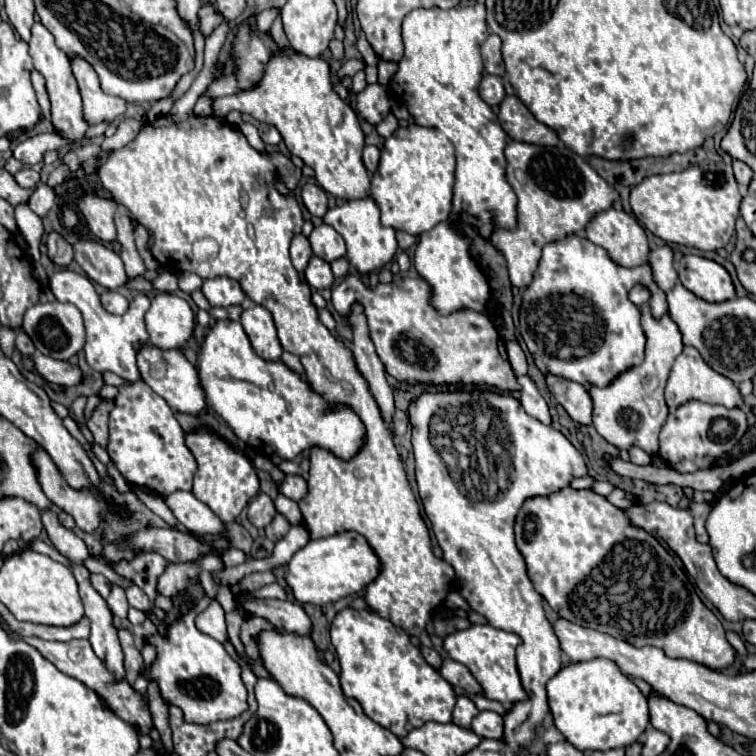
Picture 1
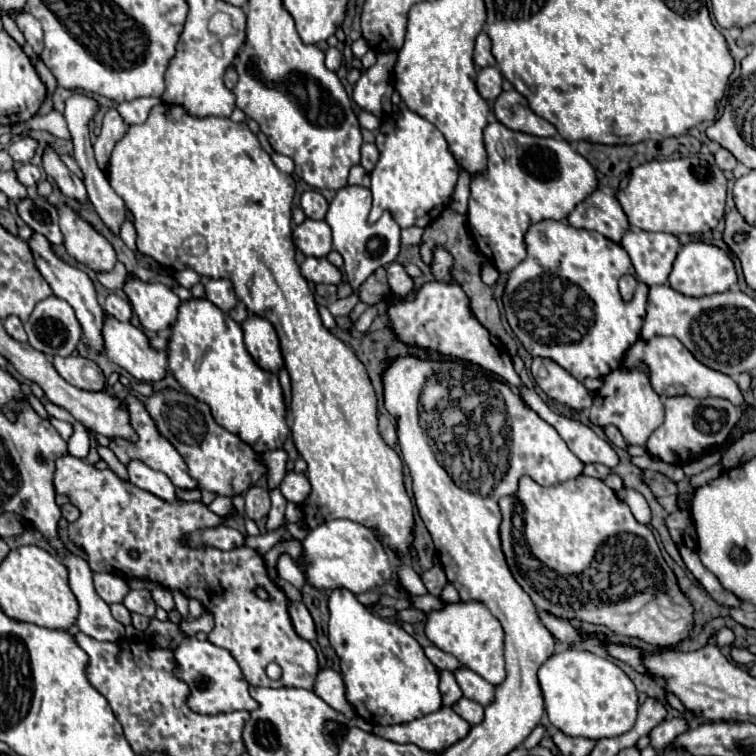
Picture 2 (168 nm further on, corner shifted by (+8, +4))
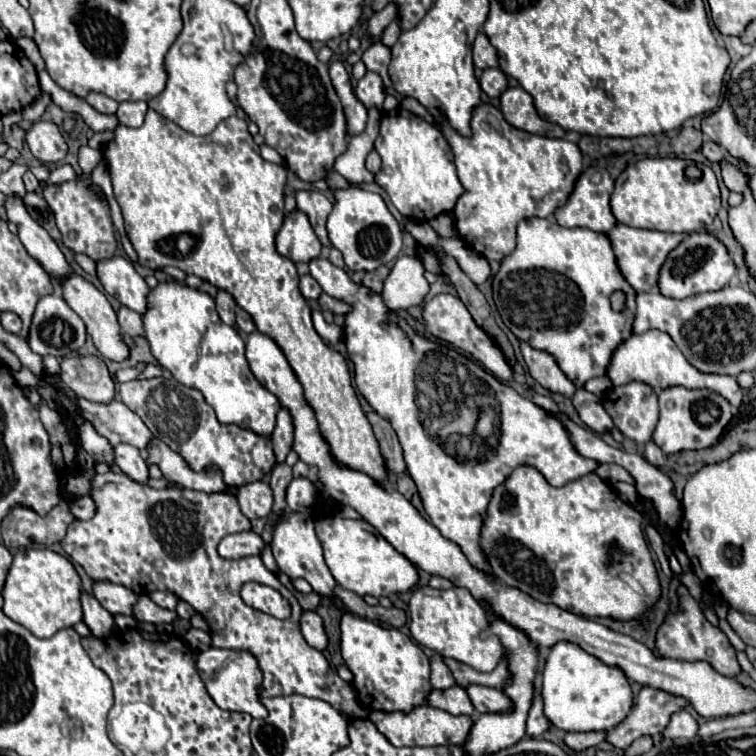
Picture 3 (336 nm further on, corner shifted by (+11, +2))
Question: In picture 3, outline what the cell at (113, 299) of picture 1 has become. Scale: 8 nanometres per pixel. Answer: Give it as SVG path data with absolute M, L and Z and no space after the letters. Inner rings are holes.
M121 307L121 309L119 309L119 325L121 325L121 333L131 335L133 339L145 335L141 315L135 313L135 311L131 311L129 307Z

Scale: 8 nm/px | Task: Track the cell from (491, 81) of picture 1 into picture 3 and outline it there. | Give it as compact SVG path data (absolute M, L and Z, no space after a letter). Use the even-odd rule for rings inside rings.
M485 69L479 85L489 97L499 97L507 89L507 75L501 69Z

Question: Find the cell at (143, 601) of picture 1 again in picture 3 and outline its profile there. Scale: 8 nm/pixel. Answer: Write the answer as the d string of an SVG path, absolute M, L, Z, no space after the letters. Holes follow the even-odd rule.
M141 595L139 597L139 601L135 603L135 609L133 609L133 615L139 621L147 621L147 623L155 623L155 625L173 623L177 619L175 611L169 611L169 609L163 609L163 607L155 605L149 599L149 595Z

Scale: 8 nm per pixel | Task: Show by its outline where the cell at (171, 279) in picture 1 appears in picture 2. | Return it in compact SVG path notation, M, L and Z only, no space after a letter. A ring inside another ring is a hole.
M34 233L32 239L28 241L32 253L34 253L34 261L38 265L38 271L40 275L44 275L44 281L52 287L52 293L58 297L58 299L64 299L72 305L80 325L82 325L82 337L88 345L90 351L102 355L104 353L104 337L102 337L102 329L104 329L104 323L106 323L106 313L102 309L102 305L98 303L98 297L96 297L96 289L92 285L92 279L80 271L78 267L70 267L68 263L64 263L62 259L58 259L54 253L52 253L52 247L48 243L48 239L44 235L38 235Z

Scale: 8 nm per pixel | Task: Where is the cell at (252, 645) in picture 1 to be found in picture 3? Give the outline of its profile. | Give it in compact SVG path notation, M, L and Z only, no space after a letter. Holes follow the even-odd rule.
M105 473L93 479L91 497L97 505L95 517L89 521L73 521L61 545L93 581L119 583L137 595L171 591L187 601L209 623L213 647L243 649L257 657L263 671L263 697L297 693L327 701L345 717L365 719L369 715L359 705L353 685L331 669L321 651L307 645L299 627L301 605L281 585L277 575L265 569L261 557L231 559L229 563L219 557L217 545L227 533L250 531L252 527L251 521L241 513L235 495L223 491L201 493L181 487L151 489L127 475ZM249 581L277 589L291 603L291 617L281 621L245 605L239 591Z

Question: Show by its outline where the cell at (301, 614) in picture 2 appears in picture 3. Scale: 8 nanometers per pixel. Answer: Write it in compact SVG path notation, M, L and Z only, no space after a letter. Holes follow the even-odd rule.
M305 611L301 615L301 631L303 631L305 641L311 647L315 647L319 651L327 649L329 641L327 641L327 633L325 633L325 627L323 627L323 619L315 611Z

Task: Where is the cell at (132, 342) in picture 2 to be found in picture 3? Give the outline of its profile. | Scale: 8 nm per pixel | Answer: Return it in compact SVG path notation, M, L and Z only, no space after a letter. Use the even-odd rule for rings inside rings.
M75 271L69 273L65 279L57 281L63 299L67 301L67 305L85 321L87 325L87 333L91 335L95 347L99 349L99 353L111 361L123 361L129 357L129 347L121 341L121 331L119 331L119 323L117 323L117 315L111 307L111 303L107 301L107 297L103 295L103 291L99 291L93 283L89 283L87 279L83 279L81 275L77 275Z

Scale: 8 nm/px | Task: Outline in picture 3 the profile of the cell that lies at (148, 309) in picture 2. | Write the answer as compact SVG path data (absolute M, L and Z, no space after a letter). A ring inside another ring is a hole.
M111 257L97 261L97 279L103 289L121 301L121 305L145 313L149 287L125 257Z

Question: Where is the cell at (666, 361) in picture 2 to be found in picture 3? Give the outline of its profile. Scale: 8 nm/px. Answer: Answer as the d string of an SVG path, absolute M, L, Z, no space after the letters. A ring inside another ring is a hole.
M649 329L641 335L633 333L629 339L625 339L615 349L609 369L607 369L607 375L613 381L613 385L627 385L631 381L641 381L641 383L651 385L657 391L665 389L665 387L673 387L673 385L681 385L687 389L713 389L715 393L723 395L735 407L741 405L741 397L743 397L741 387L737 385L735 377L697 373L697 369L693 369L693 365L689 365L689 361L685 361L683 353L677 349L673 339L667 333L657 331L657 329Z

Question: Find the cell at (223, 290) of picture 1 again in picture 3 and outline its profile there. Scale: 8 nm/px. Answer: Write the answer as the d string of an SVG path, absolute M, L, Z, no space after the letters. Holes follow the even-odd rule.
M219 291L217 297L215 297L215 303L217 303L217 313L219 313L221 321L227 323L227 325L231 325L231 327L237 327L233 297L227 291Z

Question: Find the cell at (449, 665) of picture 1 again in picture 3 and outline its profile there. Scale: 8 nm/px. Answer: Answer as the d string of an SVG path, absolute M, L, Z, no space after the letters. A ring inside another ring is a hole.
M469 685L465 691L477 713L509 713L513 709L513 701L501 689Z

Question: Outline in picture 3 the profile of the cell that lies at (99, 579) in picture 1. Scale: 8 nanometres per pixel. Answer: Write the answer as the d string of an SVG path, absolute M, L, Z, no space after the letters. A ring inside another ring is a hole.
M95 581L93 595L111 615L131 615L133 605L137 603L137 597L139 597L131 589L109 581Z

